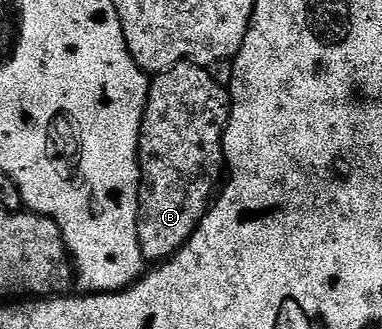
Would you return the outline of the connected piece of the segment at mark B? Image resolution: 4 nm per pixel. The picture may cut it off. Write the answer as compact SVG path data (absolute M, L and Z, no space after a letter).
M177 64L151 79L138 135L138 168L142 172L142 185L138 191L138 237L143 261L161 262L176 255L205 218L224 176L222 139L229 121L227 89L216 86L203 65Z

